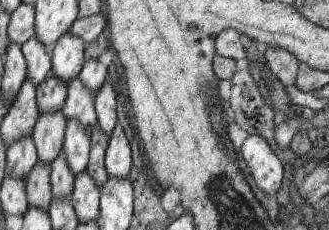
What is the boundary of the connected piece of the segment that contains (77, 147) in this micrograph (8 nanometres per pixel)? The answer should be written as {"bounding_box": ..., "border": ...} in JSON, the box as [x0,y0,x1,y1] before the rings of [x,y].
{"bounding_box":[62,119,90,177],"border":[[[69,119],[66,123],[62,155],[65,157],[69,170],[75,177],[88,169],[90,137],[85,129],[73,119]]]}

